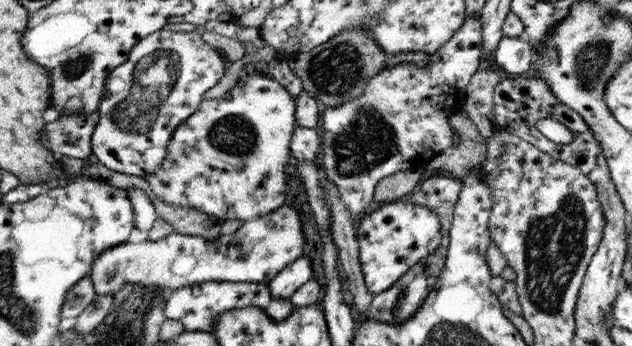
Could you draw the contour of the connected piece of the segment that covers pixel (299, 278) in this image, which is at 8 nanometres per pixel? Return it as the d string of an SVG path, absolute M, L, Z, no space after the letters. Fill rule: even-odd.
M302 256L287 265L268 282L269 290L274 299L290 299L291 295L312 279L314 270L310 261Z

